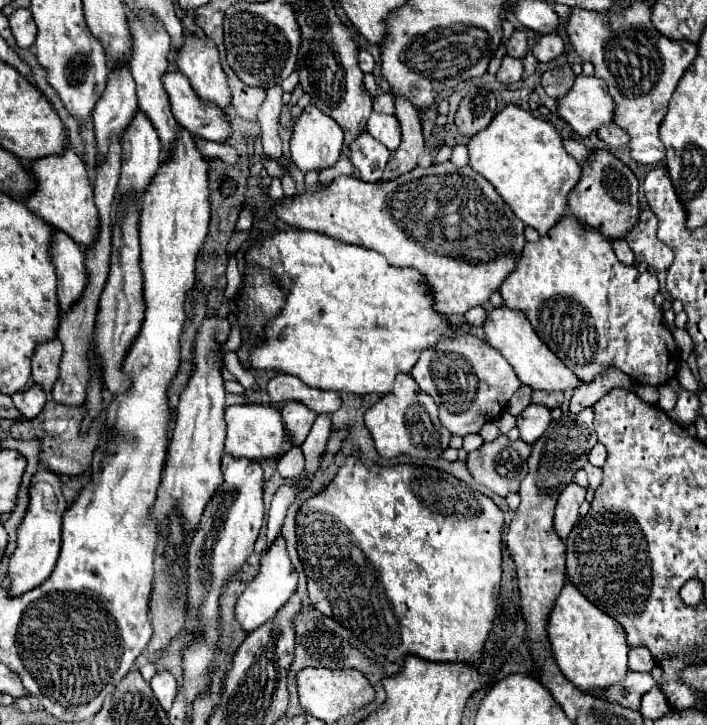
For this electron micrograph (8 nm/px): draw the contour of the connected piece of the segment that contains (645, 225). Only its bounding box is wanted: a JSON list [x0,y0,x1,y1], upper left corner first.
[626,209,674,273]

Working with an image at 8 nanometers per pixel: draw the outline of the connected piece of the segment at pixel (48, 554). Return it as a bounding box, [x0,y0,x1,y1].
[6,469,66,597]

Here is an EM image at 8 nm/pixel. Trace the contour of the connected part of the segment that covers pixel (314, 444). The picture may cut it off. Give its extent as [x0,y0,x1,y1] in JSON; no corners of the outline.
[302,415,330,475]

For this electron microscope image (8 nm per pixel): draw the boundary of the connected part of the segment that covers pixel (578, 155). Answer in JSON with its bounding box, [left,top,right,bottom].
[564,139,590,163]

